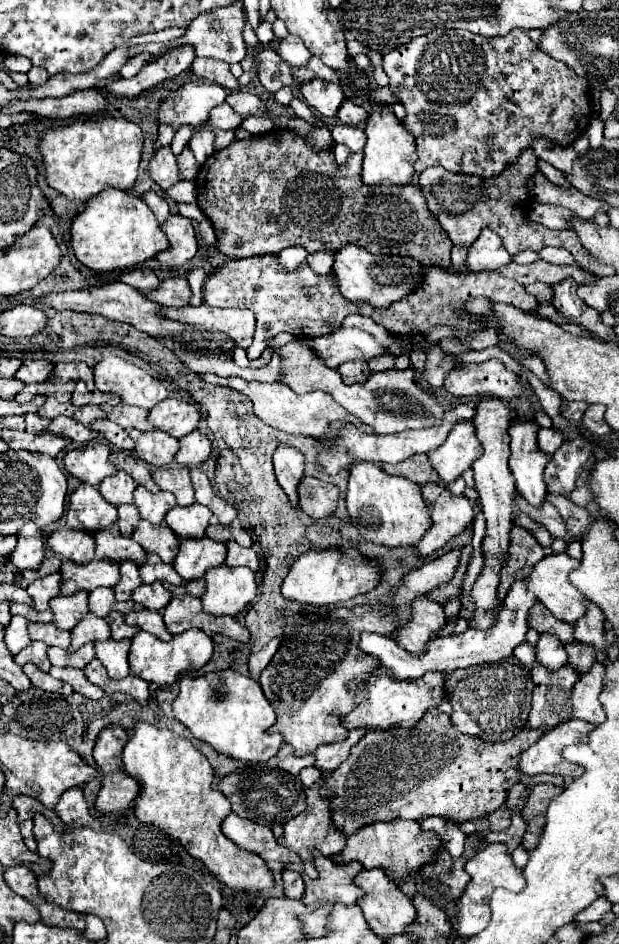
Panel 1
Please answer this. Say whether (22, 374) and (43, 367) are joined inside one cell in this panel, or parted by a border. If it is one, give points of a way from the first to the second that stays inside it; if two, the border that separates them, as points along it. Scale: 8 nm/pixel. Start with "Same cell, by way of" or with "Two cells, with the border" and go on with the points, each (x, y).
Same cell, by way of (28, 378)

